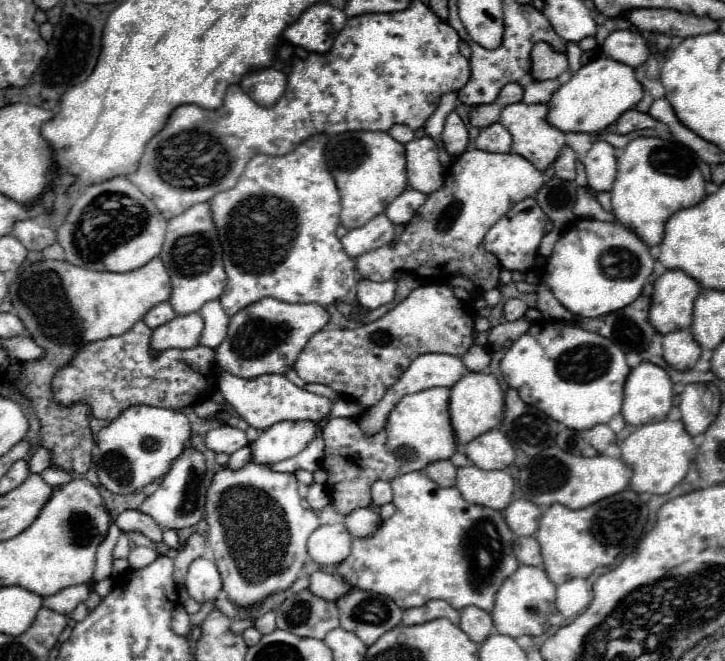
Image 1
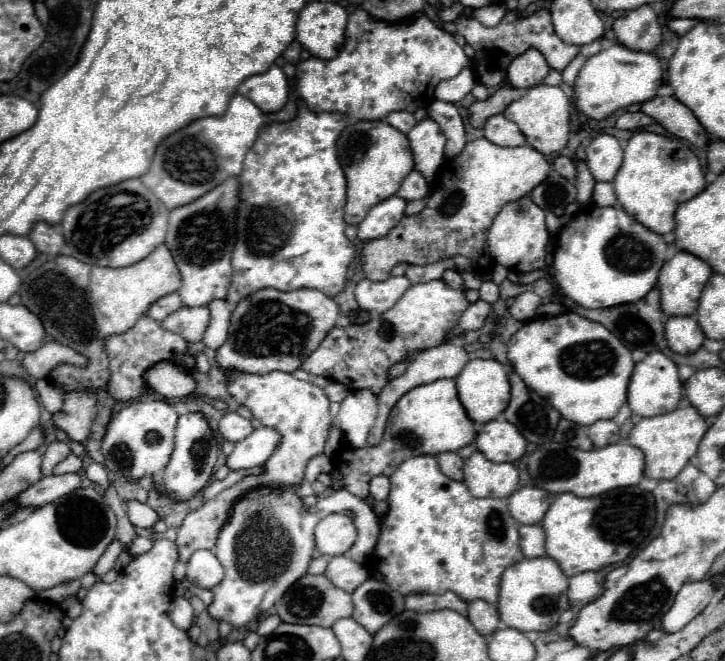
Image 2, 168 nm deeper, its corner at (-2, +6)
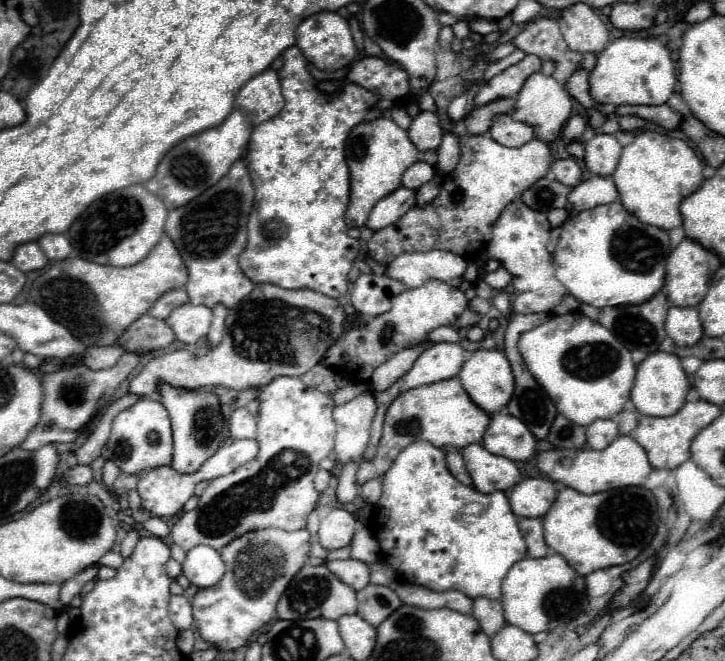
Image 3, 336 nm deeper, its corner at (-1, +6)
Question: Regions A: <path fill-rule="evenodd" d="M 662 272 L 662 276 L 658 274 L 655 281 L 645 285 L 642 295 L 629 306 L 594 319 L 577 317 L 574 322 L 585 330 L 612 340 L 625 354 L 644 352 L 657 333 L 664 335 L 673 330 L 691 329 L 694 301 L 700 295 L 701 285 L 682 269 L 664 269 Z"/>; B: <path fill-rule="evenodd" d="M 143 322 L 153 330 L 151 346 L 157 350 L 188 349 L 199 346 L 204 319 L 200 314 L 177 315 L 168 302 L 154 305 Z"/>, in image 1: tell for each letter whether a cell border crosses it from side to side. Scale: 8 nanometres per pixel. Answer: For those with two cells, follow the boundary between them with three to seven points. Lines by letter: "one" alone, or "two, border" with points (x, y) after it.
A: two, border (652, 282), (648, 318), (657, 332)
B: two, border (176, 314), (168, 322), (153, 330)

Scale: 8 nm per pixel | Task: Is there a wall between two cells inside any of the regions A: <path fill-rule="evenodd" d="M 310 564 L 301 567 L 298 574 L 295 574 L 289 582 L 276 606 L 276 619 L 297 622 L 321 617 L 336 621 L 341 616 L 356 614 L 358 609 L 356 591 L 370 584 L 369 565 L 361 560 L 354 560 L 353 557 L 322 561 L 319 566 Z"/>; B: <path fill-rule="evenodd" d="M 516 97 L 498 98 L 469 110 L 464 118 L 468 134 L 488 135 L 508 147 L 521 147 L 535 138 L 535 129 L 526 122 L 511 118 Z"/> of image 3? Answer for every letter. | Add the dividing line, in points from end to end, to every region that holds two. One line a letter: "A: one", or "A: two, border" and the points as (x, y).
A: two, border (325, 561), (326, 567), (355, 591)
B: two, border (510, 115), (507, 113), (498, 114), (491, 121), (487, 133)

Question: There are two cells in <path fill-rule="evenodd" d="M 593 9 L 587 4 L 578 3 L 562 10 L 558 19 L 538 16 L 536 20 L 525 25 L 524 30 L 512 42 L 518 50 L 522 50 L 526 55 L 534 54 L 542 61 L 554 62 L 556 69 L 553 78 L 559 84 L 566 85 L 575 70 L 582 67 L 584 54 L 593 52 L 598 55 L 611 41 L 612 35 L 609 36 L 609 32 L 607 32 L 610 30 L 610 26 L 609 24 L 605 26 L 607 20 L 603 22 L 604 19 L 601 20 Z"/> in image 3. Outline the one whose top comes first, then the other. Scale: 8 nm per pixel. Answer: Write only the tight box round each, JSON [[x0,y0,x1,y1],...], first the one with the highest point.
[[558,3,612,55],[512,16,584,85]]

